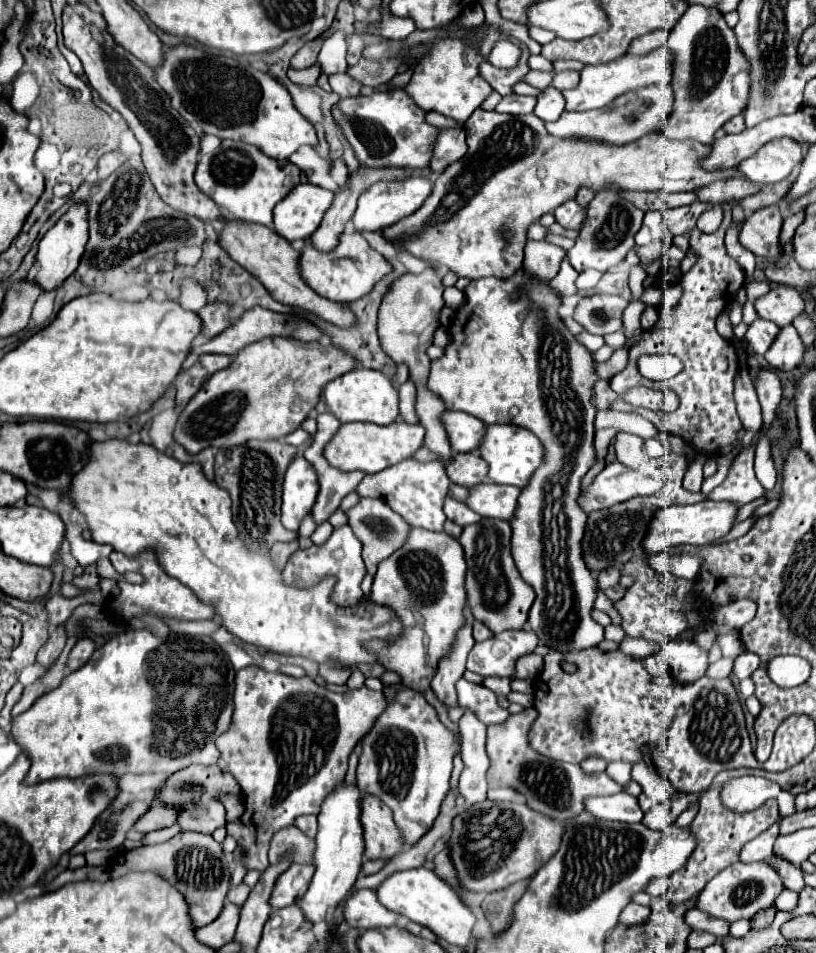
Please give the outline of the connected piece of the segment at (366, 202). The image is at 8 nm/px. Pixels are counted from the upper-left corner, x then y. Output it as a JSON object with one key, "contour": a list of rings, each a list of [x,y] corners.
{"contour":[[[411,175],[401,181],[379,181],[379,183],[371,185],[359,197],[359,205],[353,215],[355,229],[357,231],[365,231],[365,229],[379,231],[383,227],[389,227],[389,225],[409,217],[411,213],[415,213],[425,203],[425,199],[431,195],[431,191],[433,191],[433,179],[421,177],[421,175]]]}

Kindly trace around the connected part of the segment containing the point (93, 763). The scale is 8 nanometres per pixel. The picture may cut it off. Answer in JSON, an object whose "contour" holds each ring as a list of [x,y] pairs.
{"contour":[[[127,629],[117,633],[113,639],[109,639],[103,647],[95,651],[95,655],[89,659],[89,663],[83,669],[73,671],[69,677],[61,681],[59,687],[53,691],[41,695],[25,713],[17,715],[13,719],[13,737],[19,743],[19,747],[31,757],[31,769],[25,777],[27,785],[47,781],[53,777],[81,777],[89,773],[113,773],[117,777],[125,773],[175,773],[179,769],[185,769],[189,765],[217,765],[219,761],[219,749],[215,747],[215,739],[227,731],[233,719],[233,689],[235,689],[235,671],[231,661],[223,651],[217,649],[215,641],[211,637],[191,637],[191,635],[177,635],[169,633],[167,637],[157,637],[147,629]]]}

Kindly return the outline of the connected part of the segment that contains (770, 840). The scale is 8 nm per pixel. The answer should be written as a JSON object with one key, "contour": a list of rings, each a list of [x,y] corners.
{"contour":[[[775,823],[775,827],[769,827],[765,831],[765,835],[759,835],[749,845],[745,845],[741,849],[741,861],[751,863],[751,861],[763,861],[763,859],[771,857],[771,847],[773,847],[777,835],[779,835],[779,823]]]}

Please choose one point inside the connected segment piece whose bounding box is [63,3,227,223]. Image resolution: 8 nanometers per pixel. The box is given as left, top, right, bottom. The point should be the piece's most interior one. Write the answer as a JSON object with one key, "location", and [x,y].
{"location":[170,147]}

